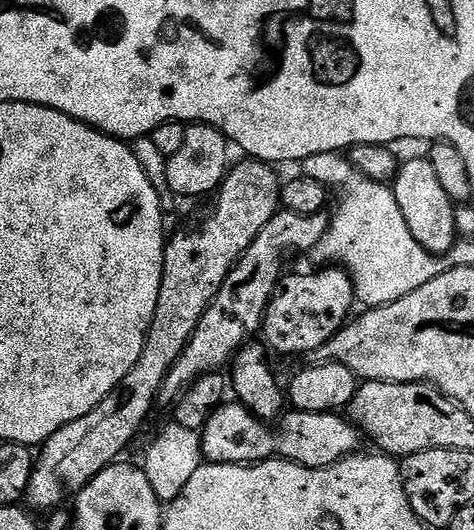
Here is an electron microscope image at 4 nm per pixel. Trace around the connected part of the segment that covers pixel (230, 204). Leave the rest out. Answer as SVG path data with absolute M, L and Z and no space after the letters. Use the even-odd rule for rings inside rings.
M246 158L243 161L227 171L217 195L213 197L210 213L195 228L169 237L162 263L156 314L136 366L128 370L118 389L108 394L96 410L88 410L84 418L68 422L68 426L56 430L56 434L41 445L39 452L42 453L37 453L34 473L26 491L25 503L31 504L31 509L39 508L46 513L61 509L69 488L71 493L81 492L89 480L115 463L121 457L118 455L137 438L138 431L145 426L154 408L154 399L157 401L161 397L162 384L188 346L200 318L216 298L220 286L224 286L224 278L228 278L234 263L248 246L256 242L260 230L264 230L264 226L268 226L280 211L283 181L278 180L274 173L277 171L262 160Z

